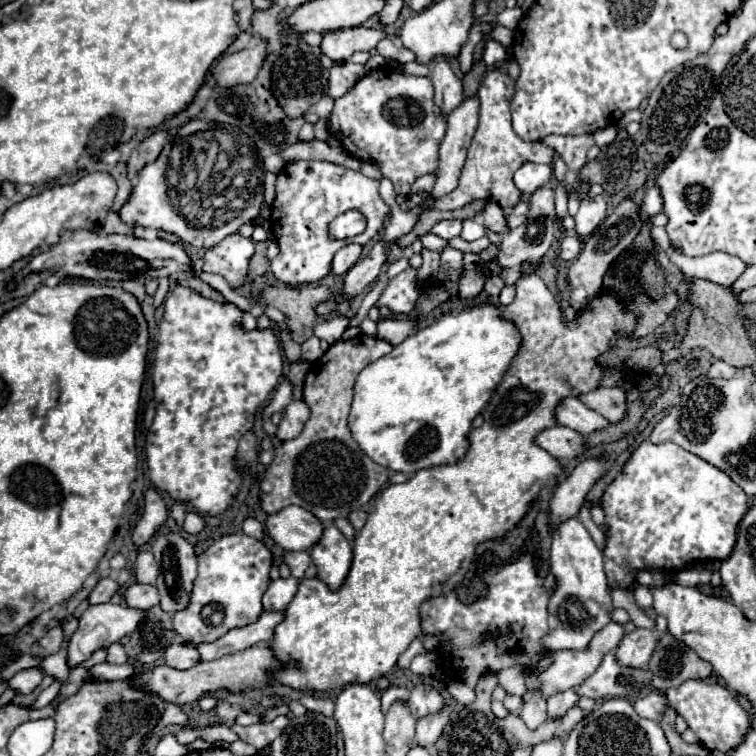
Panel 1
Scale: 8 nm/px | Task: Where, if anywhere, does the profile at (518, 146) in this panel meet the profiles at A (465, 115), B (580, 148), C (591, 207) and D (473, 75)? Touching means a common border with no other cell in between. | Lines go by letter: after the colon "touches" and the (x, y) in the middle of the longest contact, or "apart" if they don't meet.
A: touches (466, 152)
B: touches (549, 146)
C: apart
D: touches (480, 82)

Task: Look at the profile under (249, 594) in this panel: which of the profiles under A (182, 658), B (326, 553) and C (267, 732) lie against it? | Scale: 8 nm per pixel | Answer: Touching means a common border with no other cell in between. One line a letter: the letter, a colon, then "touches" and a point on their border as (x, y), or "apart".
A: touches (186, 641)
B: apart
C: apart

